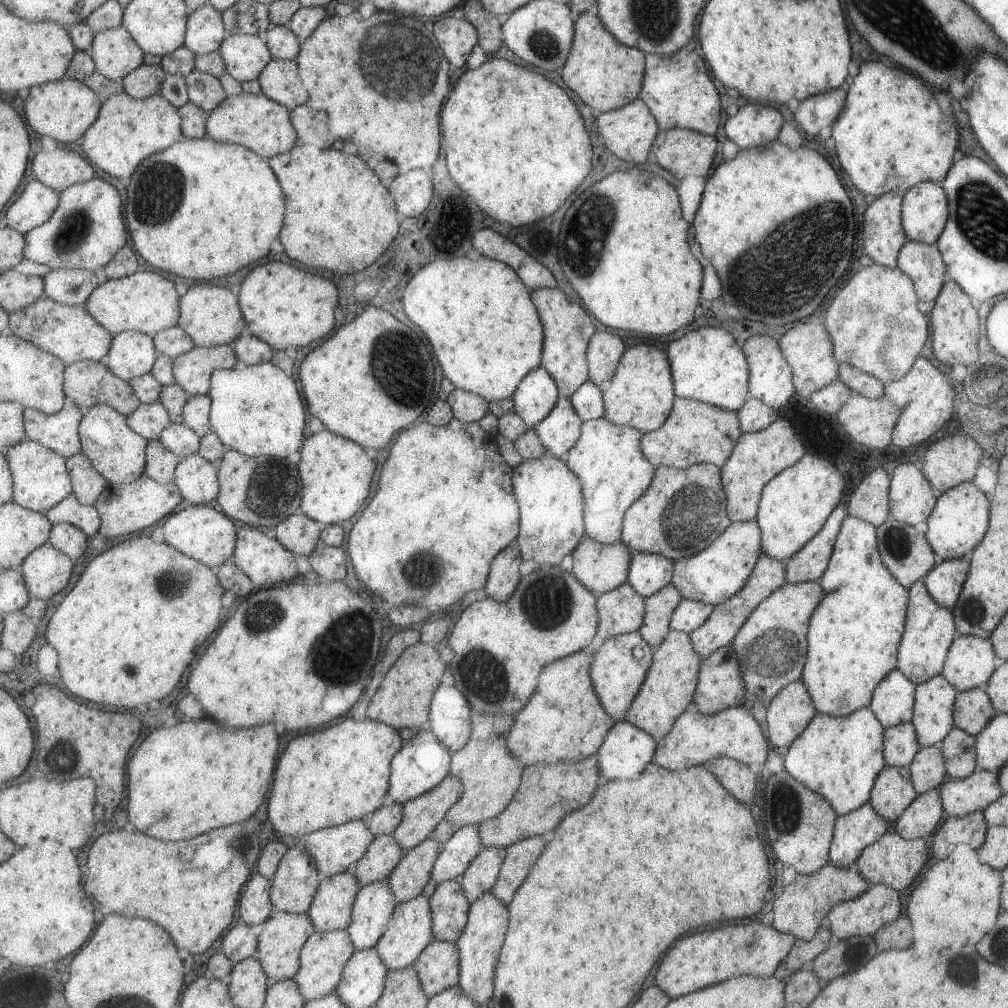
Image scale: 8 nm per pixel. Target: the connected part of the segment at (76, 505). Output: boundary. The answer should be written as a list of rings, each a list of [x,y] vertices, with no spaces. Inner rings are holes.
[[[74,494],[54,506],[46,515],[55,525],[71,523],[78,526],[88,536],[100,532],[102,515],[95,505],[84,505]]]

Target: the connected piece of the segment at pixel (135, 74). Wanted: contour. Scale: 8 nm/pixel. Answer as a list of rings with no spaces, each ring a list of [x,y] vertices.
[[[143,64],[124,78],[124,87],[136,99],[146,99],[162,92],[167,75],[161,64]]]

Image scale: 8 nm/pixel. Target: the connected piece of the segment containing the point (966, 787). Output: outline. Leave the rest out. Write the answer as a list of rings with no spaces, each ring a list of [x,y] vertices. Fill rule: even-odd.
[[[975,769],[967,778],[946,778],[938,793],[948,817],[982,811],[1002,794],[996,772]]]

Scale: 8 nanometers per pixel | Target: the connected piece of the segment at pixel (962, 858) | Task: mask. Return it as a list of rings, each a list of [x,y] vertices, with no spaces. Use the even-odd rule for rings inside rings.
[[[959,844],[940,861],[936,861],[923,874],[923,879],[909,894],[906,914],[913,928],[911,948],[921,950],[921,954],[935,954],[935,950],[949,950],[949,946],[967,946],[967,942],[981,940],[994,925],[995,919],[1003,911],[1000,905],[1002,878],[1000,871],[982,863],[978,852],[970,846]]]

